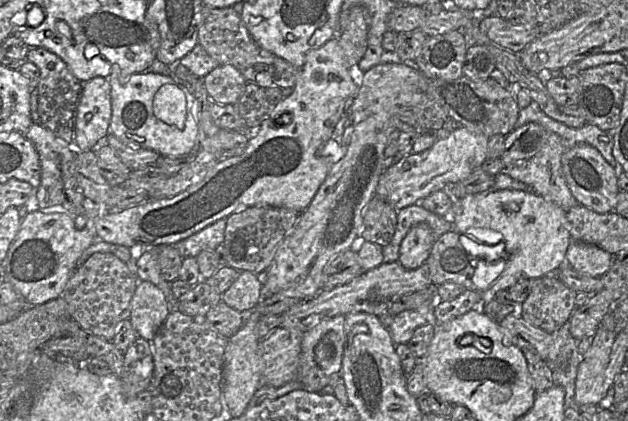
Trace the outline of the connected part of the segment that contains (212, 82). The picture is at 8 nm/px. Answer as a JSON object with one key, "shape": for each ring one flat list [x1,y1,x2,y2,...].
{"shape":[[230,64,218,65,202,81,209,98,221,105,234,105,247,84,241,72]]}

